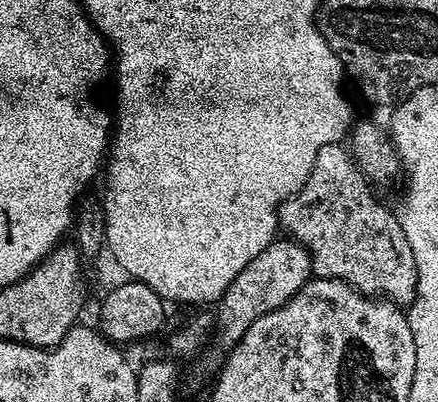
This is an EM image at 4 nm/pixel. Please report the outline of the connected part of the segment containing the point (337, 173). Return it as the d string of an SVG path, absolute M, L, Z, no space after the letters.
M342 143L324 145L324 149L316 153L308 181L304 181L302 188L278 207L278 225L310 254L310 270L317 278L338 279L349 287L355 287L362 295L384 299L406 309L414 300L418 284L416 261L408 246L408 237L404 237L404 229L400 229L397 214L381 207L370 190L371 184L355 163L354 156Z

